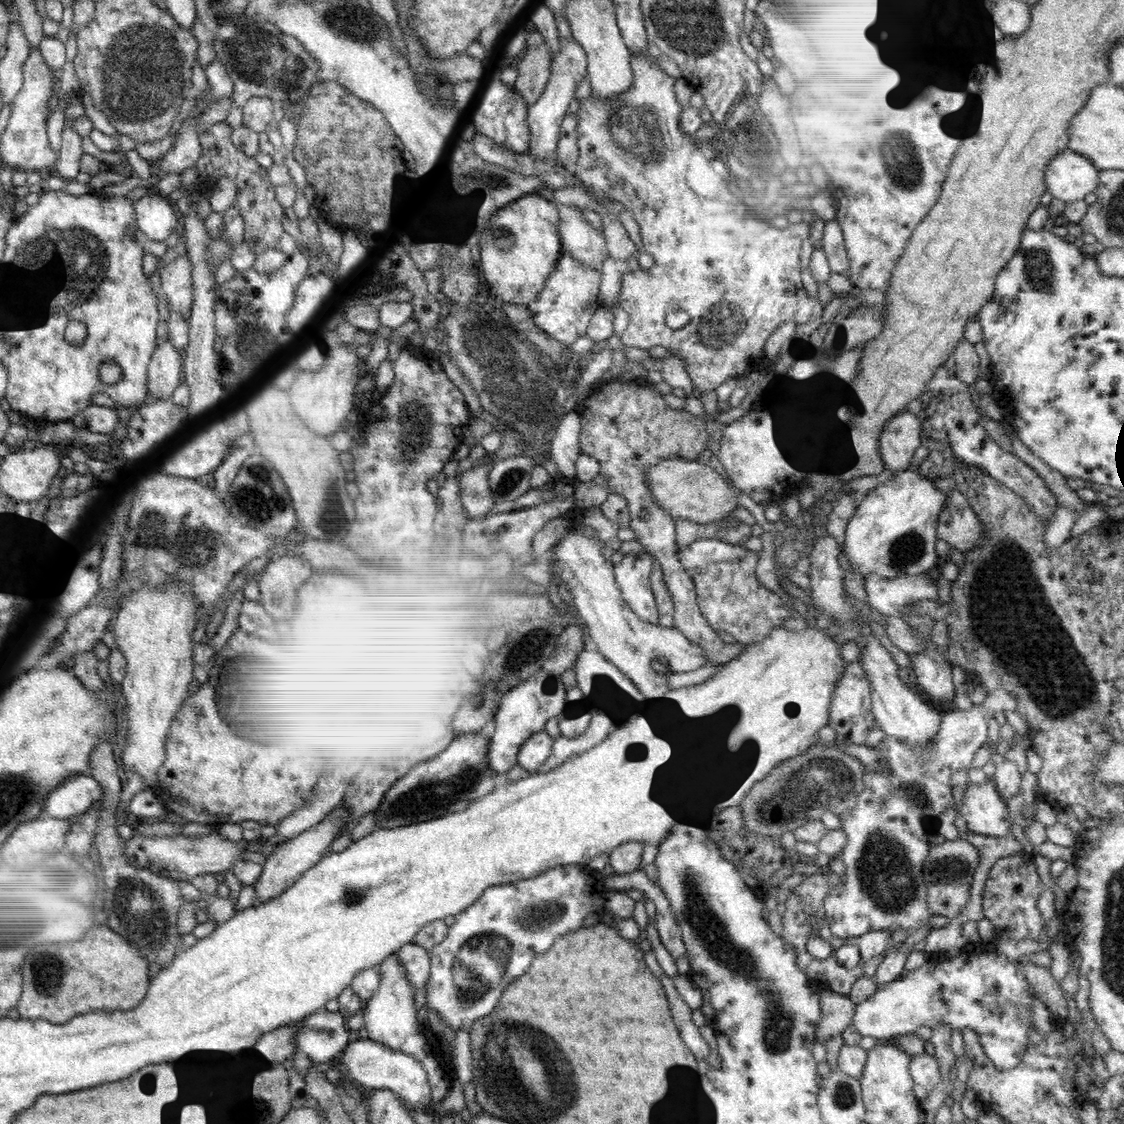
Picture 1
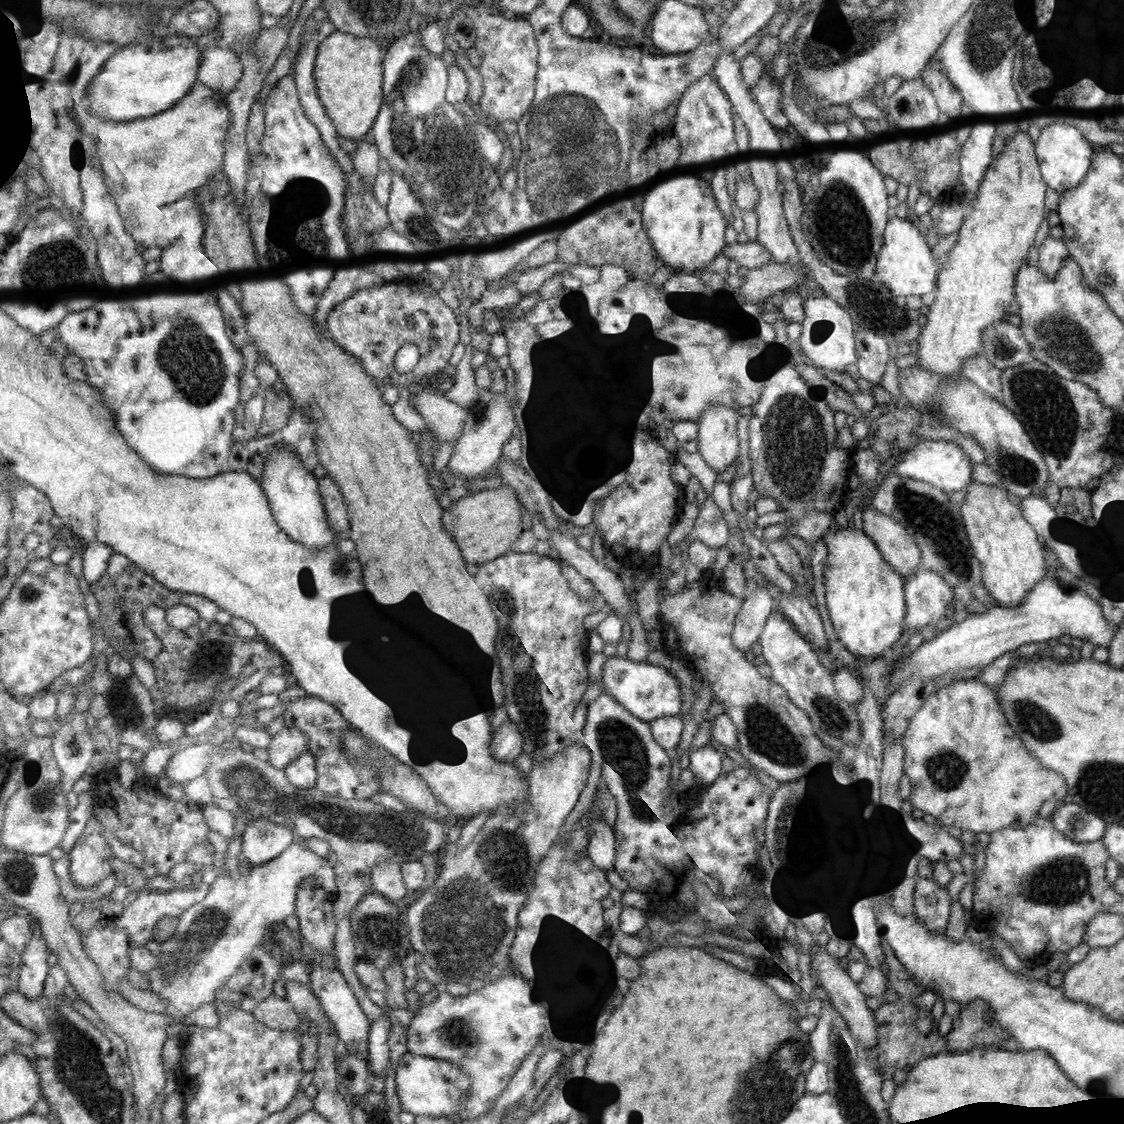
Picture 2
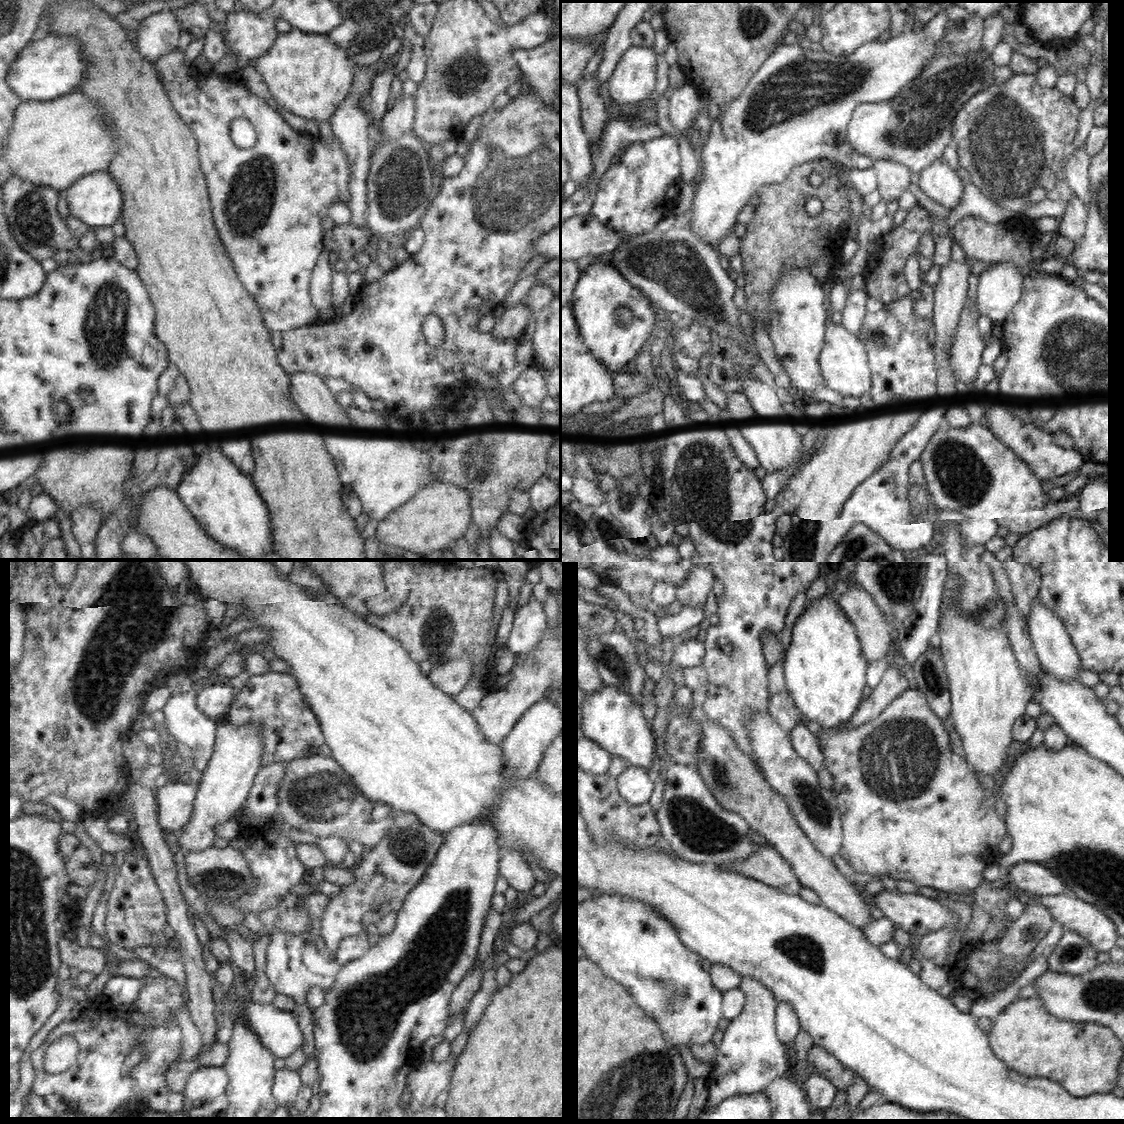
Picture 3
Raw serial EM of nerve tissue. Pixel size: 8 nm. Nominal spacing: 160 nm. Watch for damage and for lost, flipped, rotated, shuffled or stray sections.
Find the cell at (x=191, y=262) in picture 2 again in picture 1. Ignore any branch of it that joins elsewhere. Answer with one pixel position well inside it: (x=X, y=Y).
(x=1069, y=178)

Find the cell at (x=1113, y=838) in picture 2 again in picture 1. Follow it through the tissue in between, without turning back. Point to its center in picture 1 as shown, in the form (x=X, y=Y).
(x=32, y=844)

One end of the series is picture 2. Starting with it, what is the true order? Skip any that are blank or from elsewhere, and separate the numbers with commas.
2, 3, 1

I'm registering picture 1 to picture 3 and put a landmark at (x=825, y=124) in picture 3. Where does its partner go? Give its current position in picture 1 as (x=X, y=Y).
(x=335, y=58)

